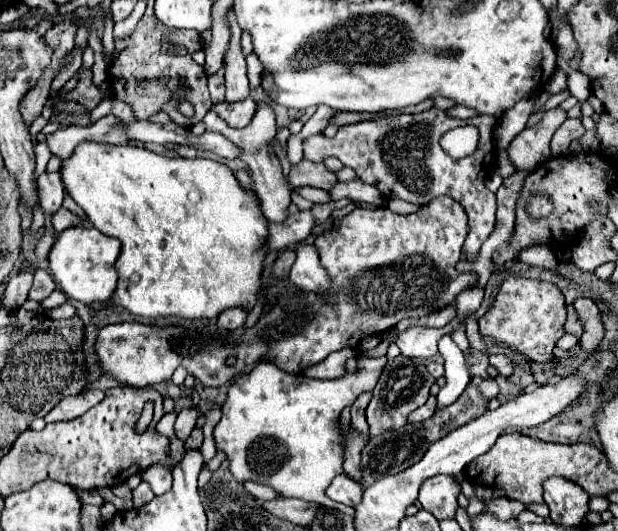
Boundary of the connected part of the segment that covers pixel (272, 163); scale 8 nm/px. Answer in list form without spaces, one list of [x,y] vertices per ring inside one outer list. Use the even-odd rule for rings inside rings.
[[[258,101],[256,113],[250,121],[250,125],[246,125],[244,129],[233,129],[227,125],[225,121],[220,121],[220,117],[214,111],[208,111],[206,117],[202,119],[206,131],[216,131],[224,137],[228,137],[228,141],[232,141],[238,149],[240,149],[240,159],[248,165],[252,181],[254,181],[254,191],[256,197],[260,199],[260,209],[264,213],[264,217],[268,221],[284,221],[286,219],[286,209],[290,205],[290,187],[286,185],[284,177],[282,177],[282,167],[278,157],[272,153],[272,139],[276,135],[276,115],[274,109],[268,103]]]

